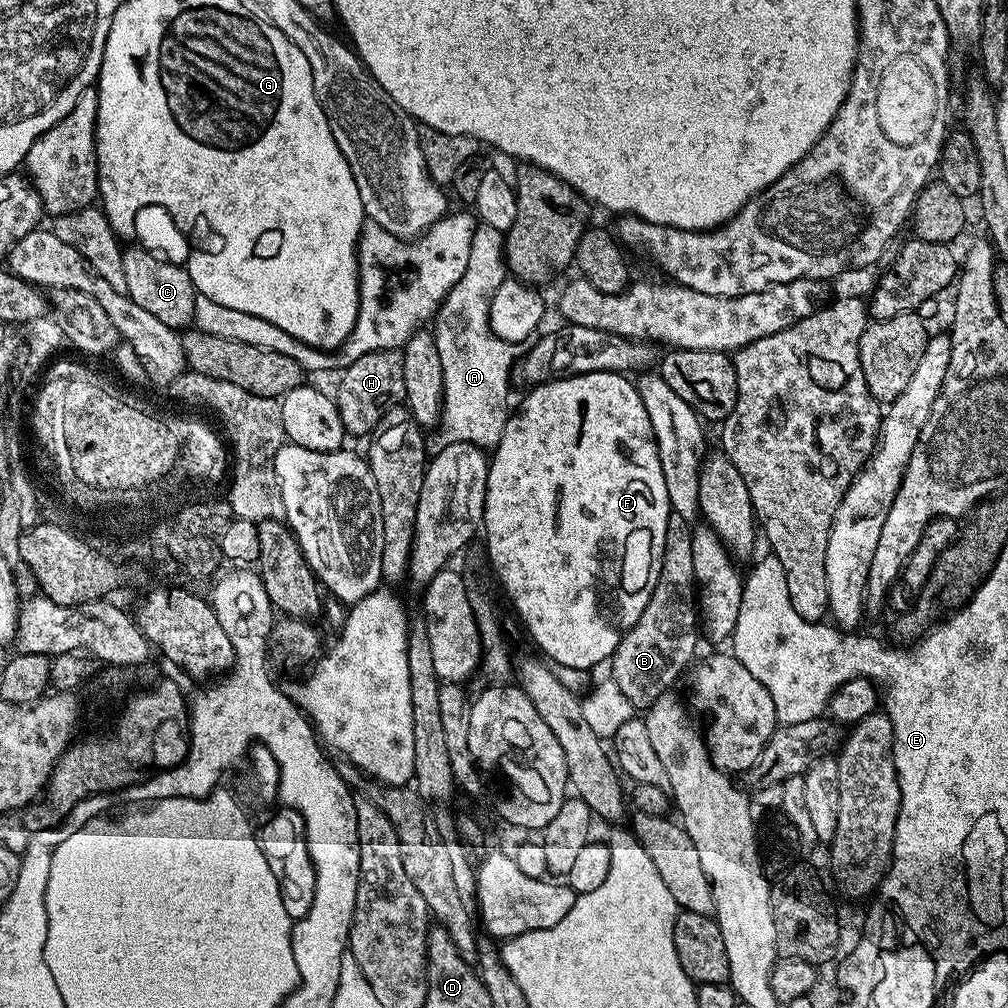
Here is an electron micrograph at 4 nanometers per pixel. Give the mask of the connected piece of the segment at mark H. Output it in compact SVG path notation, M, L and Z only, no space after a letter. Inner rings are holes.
M378 350L370 354L362 354L358 362L343 369L340 385L334 391L334 399L338 406L338 414L342 418L342 426L349 437L364 436L375 433L382 422L386 410L396 404L404 404L406 381L402 379L403 351Z

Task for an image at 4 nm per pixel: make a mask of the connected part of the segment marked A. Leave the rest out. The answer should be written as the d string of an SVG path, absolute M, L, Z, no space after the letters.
M477 223L474 230L474 242L470 242L470 262L466 262L466 274L454 282L450 294L446 294L440 309L434 317L434 335L438 342L438 354L442 354L442 376L444 378L444 409L440 415L438 433L441 445L454 442L470 442L485 450L495 449L502 438L502 430L510 415L508 408L508 379L514 376L514 365L518 360L515 343L500 340L491 330L488 315L491 300L506 277L504 263L505 233L494 230L494 226Z

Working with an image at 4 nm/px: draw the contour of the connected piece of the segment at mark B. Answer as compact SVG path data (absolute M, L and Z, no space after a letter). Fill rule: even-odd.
M669 511L666 522L666 542L662 550L662 570L658 574L658 582L654 586L654 594L650 594L650 602L646 602L646 610L634 622L634 626L618 642L616 652L610 658L612 672L610 679L630 698L637 710L652 707L658 697L665 695L668 688L693 663L692 655L696 652L696 632L698 636L698 589L694 574L694 542L692 541L693 525L682 514Z

